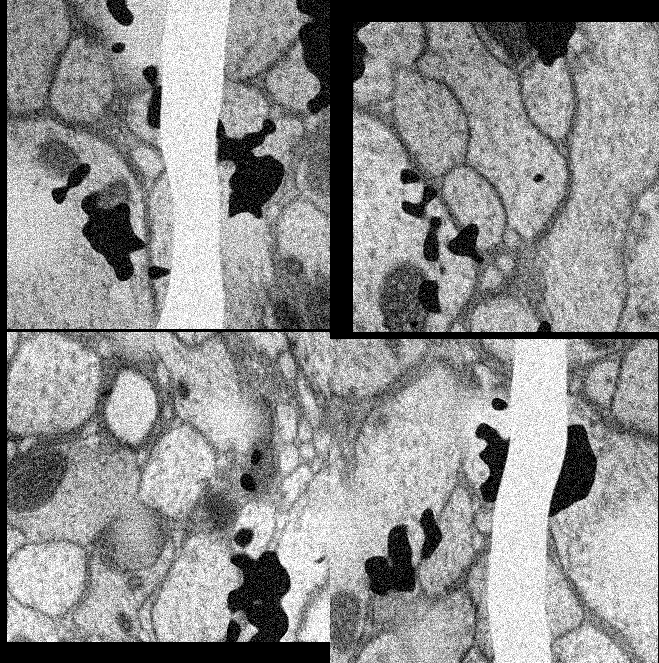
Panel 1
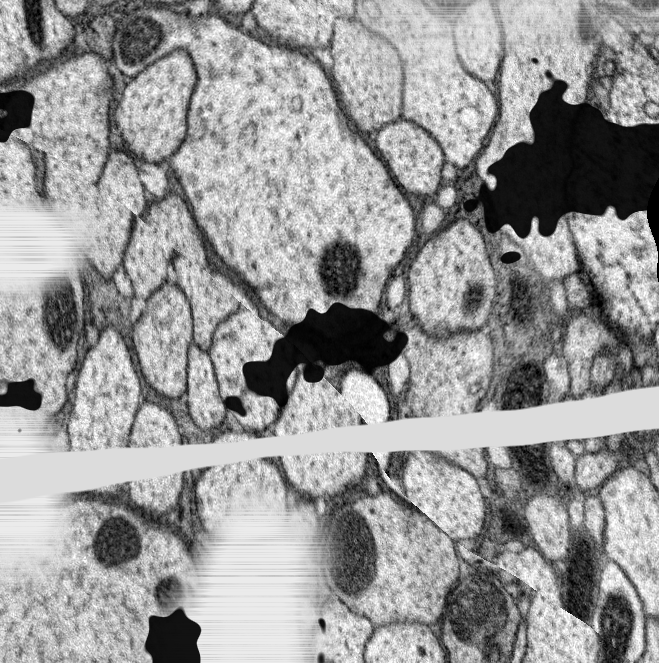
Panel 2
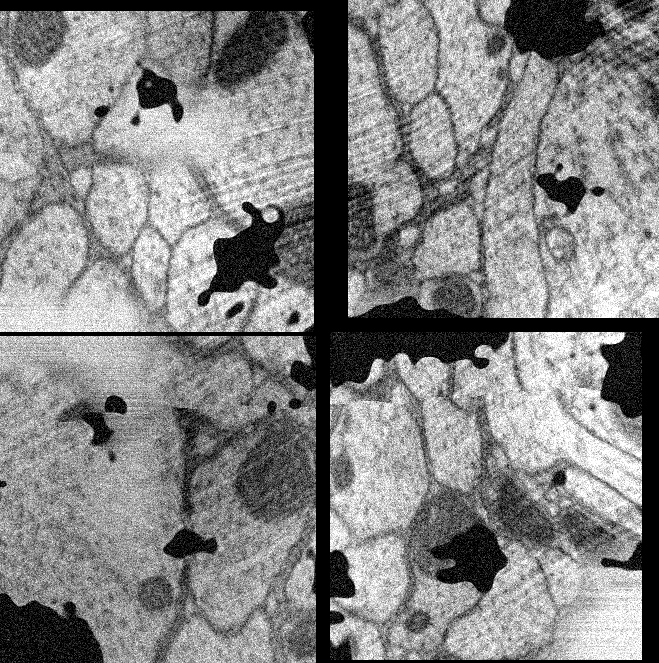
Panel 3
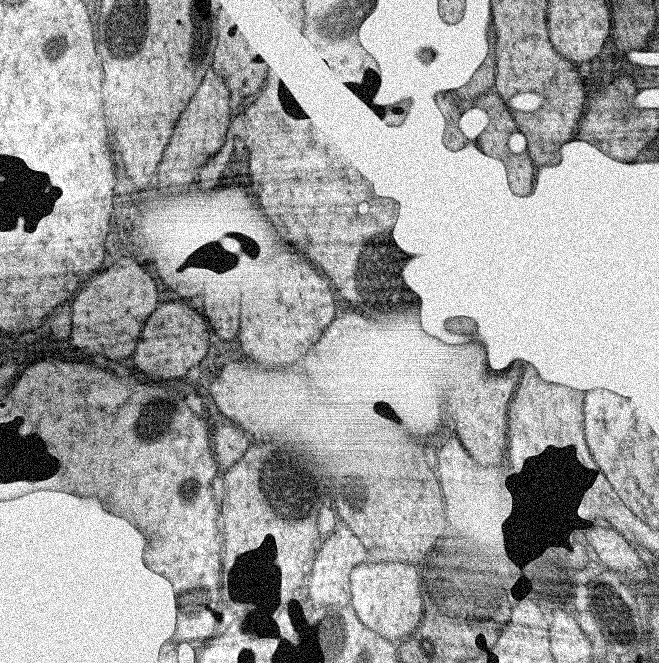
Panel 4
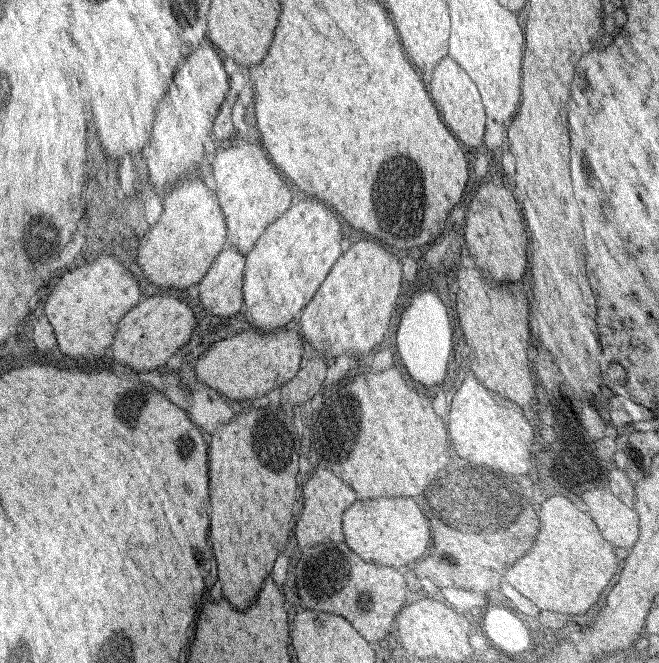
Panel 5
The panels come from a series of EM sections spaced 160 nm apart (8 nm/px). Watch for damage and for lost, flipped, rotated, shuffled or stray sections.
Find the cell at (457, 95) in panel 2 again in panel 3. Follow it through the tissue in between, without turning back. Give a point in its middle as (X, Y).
(477, 71)

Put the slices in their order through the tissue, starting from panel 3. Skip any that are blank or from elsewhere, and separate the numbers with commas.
3, 4, 5, 1, 2

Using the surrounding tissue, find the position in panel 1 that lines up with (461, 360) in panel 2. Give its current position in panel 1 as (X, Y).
(221, 381)

